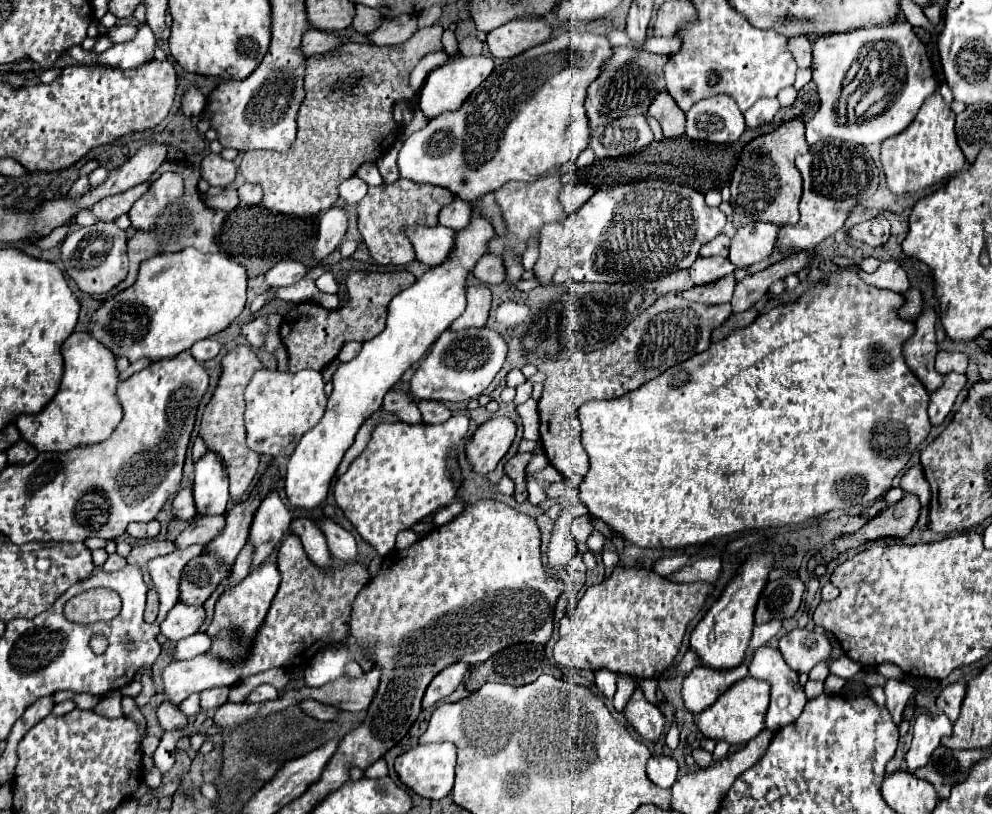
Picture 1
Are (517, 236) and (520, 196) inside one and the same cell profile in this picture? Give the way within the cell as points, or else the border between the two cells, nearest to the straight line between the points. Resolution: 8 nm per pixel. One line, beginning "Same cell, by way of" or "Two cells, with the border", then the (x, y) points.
Same cell, by way of (518, 216)

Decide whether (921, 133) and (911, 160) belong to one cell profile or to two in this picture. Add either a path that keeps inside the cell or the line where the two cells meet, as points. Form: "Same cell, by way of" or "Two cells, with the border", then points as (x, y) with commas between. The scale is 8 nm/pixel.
Same cell, by way of (915, 161)

